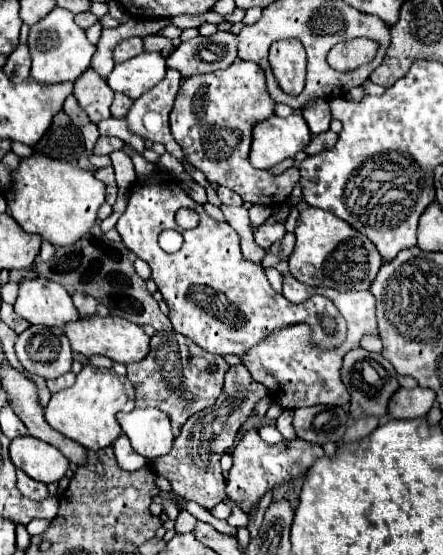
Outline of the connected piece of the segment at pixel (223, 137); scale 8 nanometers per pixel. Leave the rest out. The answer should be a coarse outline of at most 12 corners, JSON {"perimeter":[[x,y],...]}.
{"perimeter":[[237,59],[181,83],[173,139],[211,183],[279,207],[299,181],[249,163],[273,115],[265,75]]}

